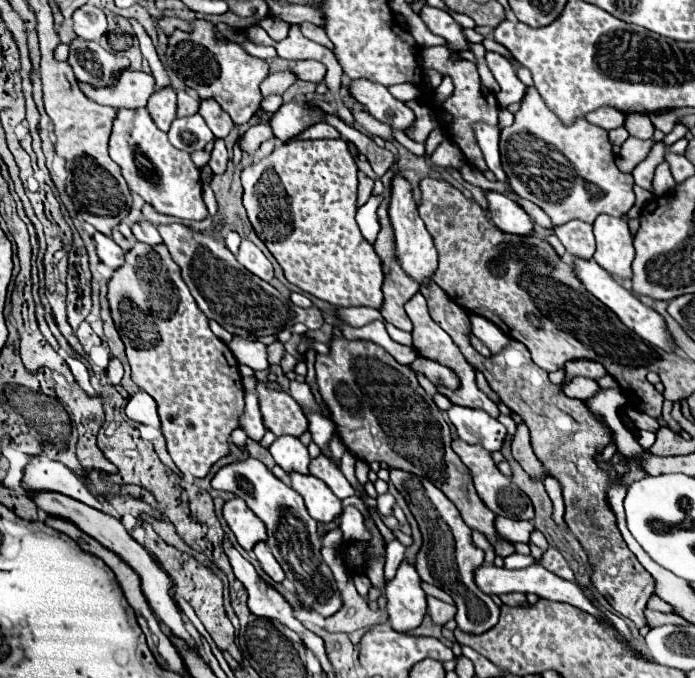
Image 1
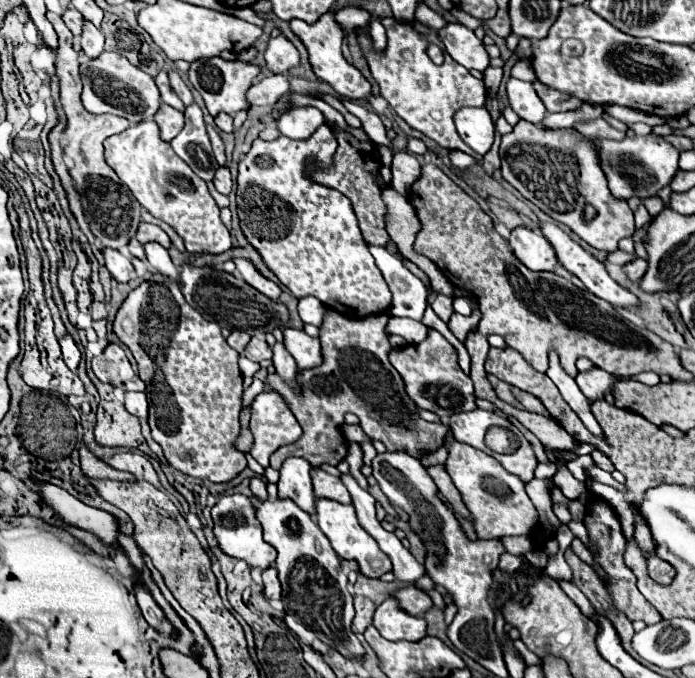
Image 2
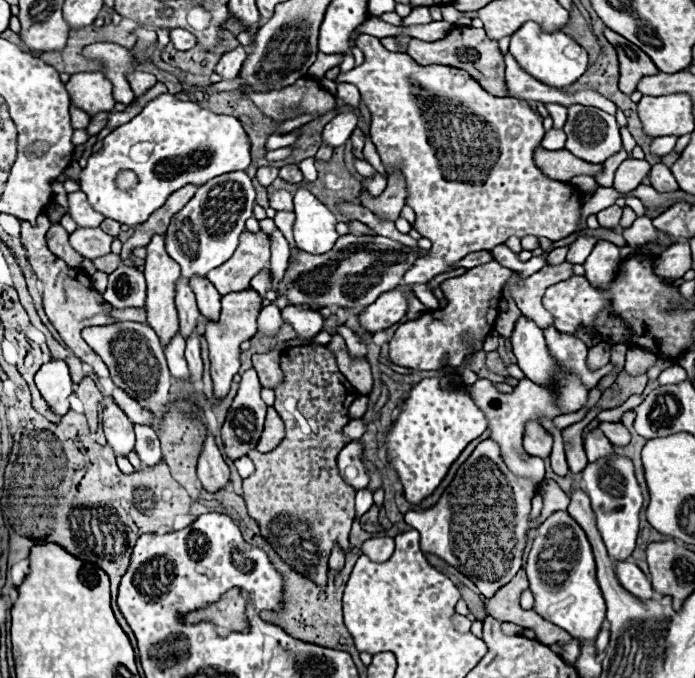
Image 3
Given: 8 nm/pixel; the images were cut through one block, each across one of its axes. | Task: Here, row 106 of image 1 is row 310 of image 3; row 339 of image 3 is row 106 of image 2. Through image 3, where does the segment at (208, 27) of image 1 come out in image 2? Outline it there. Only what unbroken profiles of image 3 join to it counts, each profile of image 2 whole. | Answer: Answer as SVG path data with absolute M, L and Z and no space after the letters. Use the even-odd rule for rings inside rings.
M220 56L214 58L200 58L194 60L190 64L188 70L188 78L192 82L192 86L200 92L200 96L206 102L206 108L212 116L216 116L218 112L226 112L230 116L234 116L240 110L248 110L250 104L246 100L246 92L252 86L252 78L258 76L260 68L256 64L250 62L240 62L240 60L224 60Z

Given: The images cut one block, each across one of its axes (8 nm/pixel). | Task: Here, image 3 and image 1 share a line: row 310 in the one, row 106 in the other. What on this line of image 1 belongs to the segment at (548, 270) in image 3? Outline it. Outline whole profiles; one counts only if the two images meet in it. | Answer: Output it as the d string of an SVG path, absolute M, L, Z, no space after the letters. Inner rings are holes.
M528 88L522 100L522 108L514 116L514 124L500 132L500 156L510 188L518 196L540 206L556 226L562 226L570 220L582 220L592 224L598 214L620 218L634 206L634 192L632 192L634 178L632 174L622 174L616 168L608 132L604 128L598 128L596 124L590 124L586 118L574 120L570 128L564 126L562 120L558 120L558 116L554 116L554 112L550 112L550 108L544 104L536 88Z

